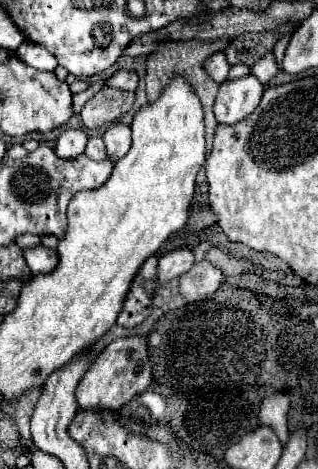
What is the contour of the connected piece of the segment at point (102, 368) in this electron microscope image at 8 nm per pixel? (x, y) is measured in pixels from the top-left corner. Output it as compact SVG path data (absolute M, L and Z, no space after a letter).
M129 336L129 338L119 338L113 340L91 364L91 368L85 372L85 376L79 380L75 398L81 410L113 410L117 412L123 404L127 404L133 396L141 394L147 390L151 384L151 362L147 354L147 344L145 336Z

